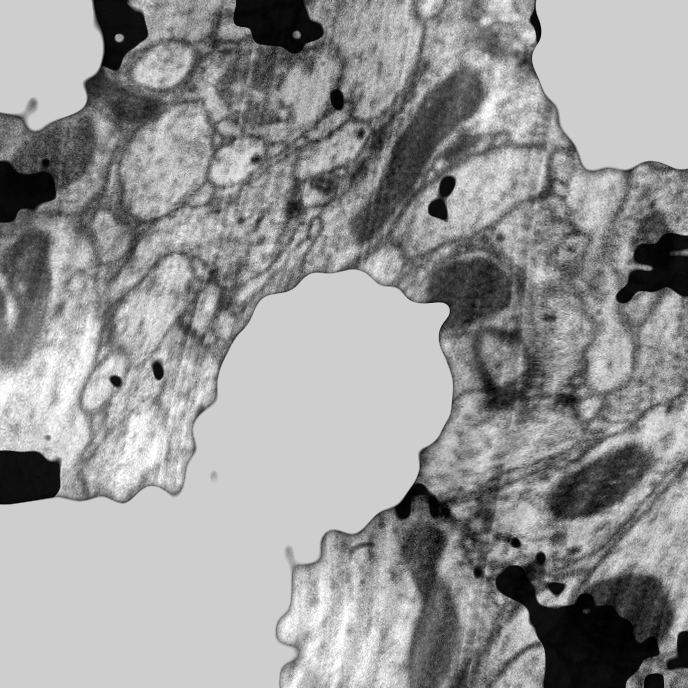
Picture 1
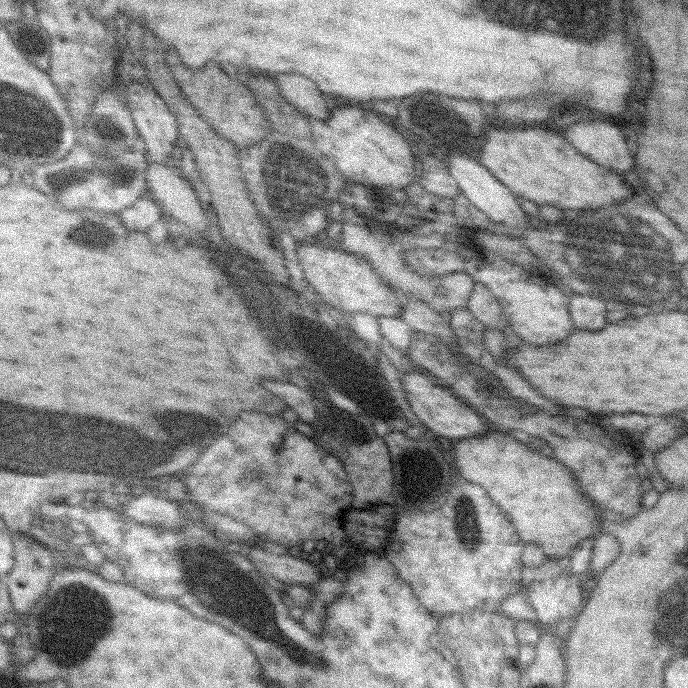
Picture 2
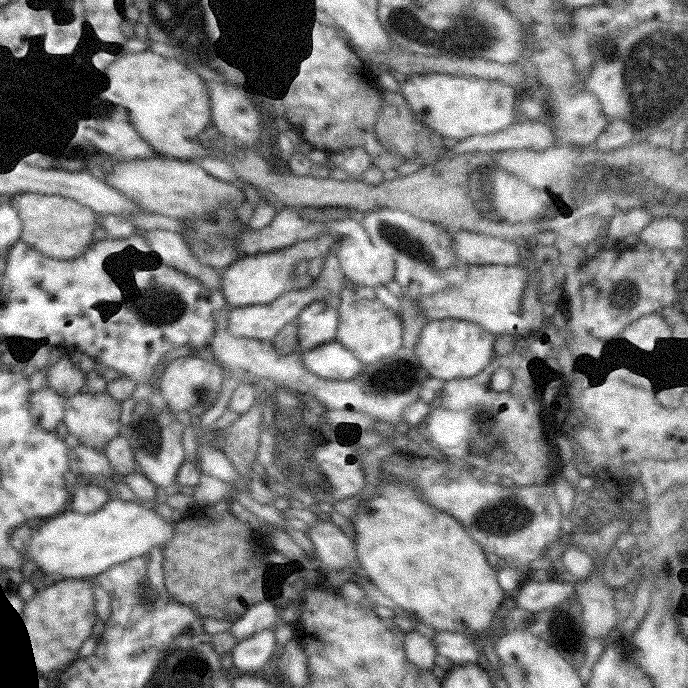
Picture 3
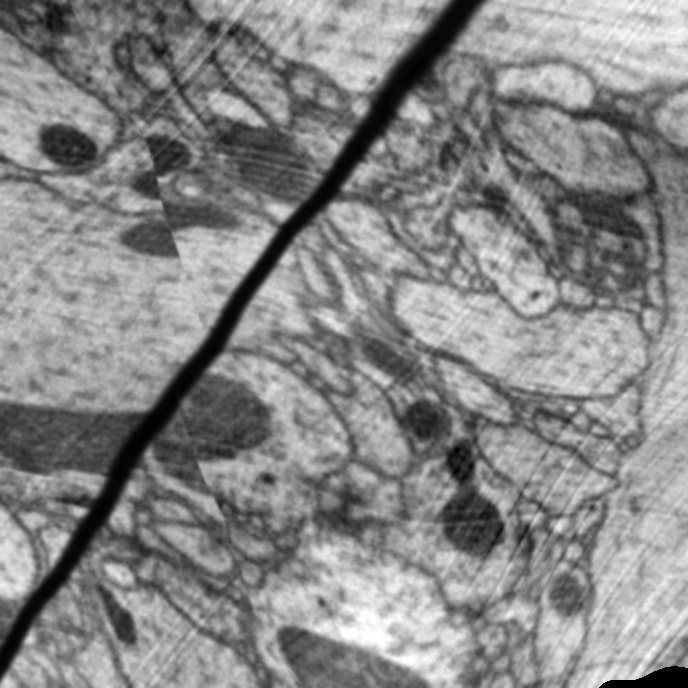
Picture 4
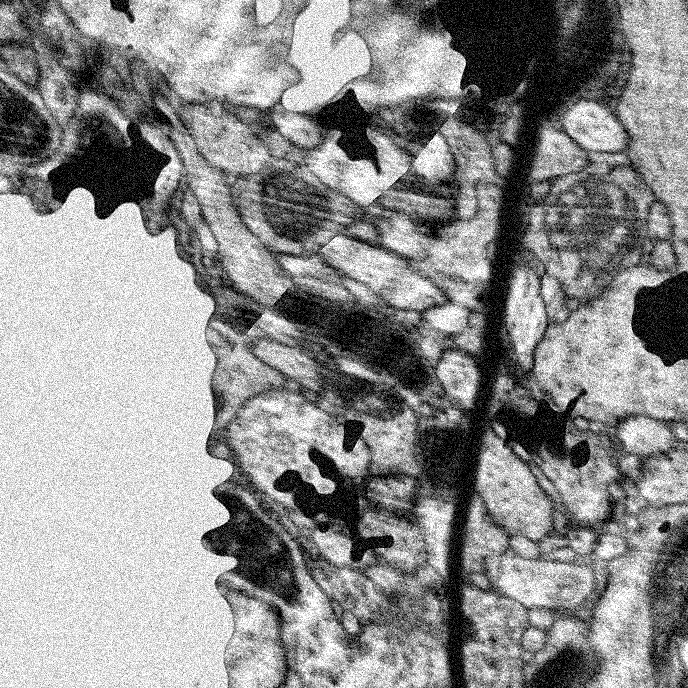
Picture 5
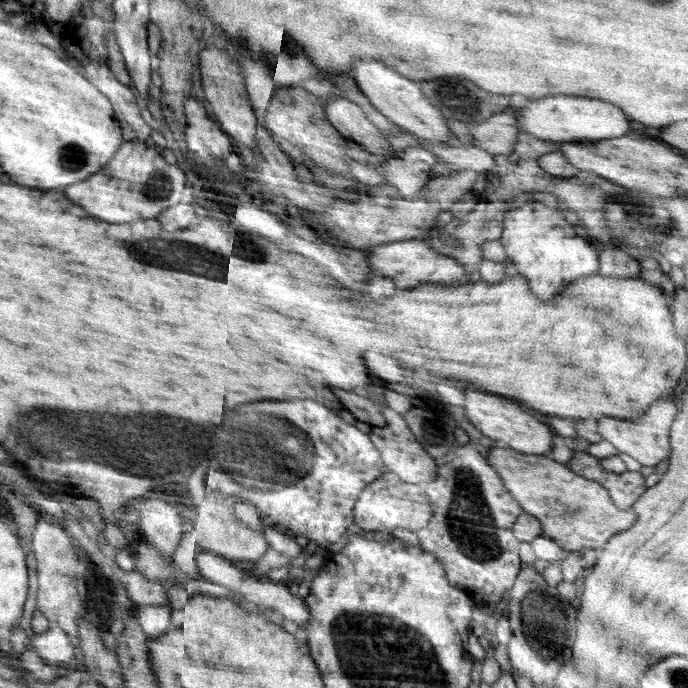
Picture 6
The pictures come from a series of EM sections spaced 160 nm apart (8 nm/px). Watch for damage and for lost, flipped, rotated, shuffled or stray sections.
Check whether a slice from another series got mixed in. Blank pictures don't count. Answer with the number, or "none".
3

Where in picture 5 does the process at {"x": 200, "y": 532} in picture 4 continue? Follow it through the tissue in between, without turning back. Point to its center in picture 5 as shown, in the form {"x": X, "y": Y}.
{"x": 335, "y": 547}

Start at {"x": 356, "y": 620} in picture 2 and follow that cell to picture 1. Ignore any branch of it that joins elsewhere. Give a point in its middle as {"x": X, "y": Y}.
{"x": 570, "y": 512}

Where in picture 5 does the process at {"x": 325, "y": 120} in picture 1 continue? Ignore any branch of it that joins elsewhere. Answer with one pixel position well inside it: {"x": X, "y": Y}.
{"x": 556, "y": 308}

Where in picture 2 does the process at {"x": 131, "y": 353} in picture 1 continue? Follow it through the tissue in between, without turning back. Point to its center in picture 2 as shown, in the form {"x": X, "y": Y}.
{"x": 372, "y": 153}

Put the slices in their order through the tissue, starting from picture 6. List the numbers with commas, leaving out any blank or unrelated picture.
6, 4, 2, 5, 1

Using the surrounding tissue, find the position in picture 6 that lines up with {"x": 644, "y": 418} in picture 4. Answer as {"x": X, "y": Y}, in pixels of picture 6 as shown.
{"x": 675, "y": 454}

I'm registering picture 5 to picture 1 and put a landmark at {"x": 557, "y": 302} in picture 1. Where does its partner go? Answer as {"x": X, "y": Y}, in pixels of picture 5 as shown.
{"x": 432, "y": 538}

